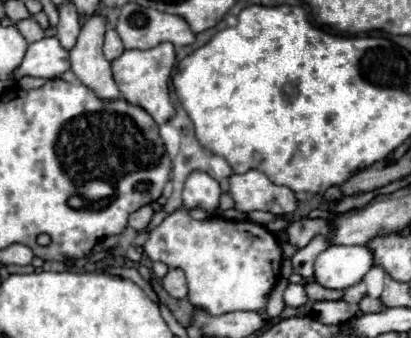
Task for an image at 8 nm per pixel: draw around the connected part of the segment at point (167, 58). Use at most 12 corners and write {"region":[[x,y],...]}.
{"region":[[170,42],[112,62],[122,96],[164,124],[174,118]]}

